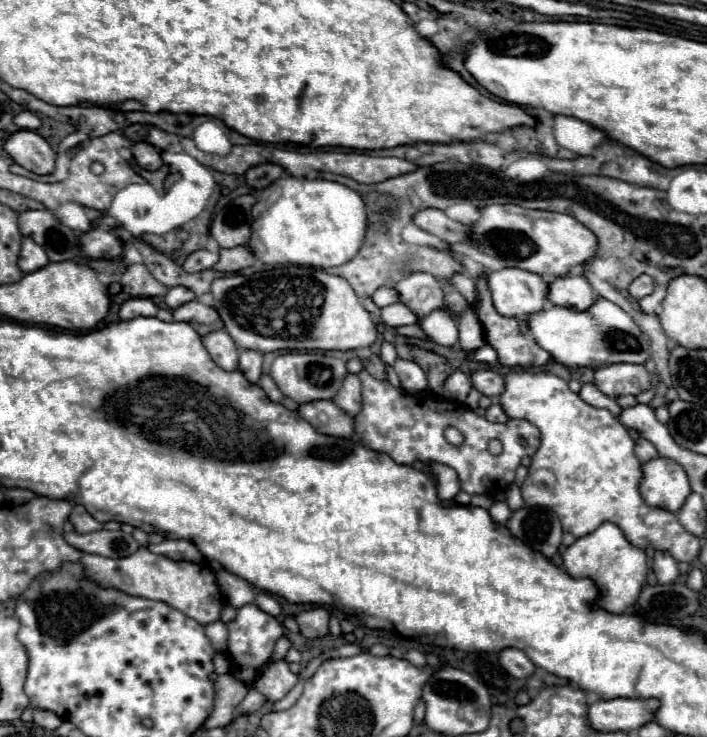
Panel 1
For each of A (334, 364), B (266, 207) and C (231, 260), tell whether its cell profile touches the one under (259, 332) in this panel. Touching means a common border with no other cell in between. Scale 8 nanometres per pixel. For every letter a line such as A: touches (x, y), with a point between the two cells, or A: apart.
A: touches (310, 350)
B: touches (296, 265)
C: touches (230, 272)

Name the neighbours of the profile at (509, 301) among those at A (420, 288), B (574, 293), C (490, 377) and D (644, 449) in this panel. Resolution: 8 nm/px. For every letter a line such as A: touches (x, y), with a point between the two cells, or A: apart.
A: apart
B: touches (545, 293)
C: apart
D: apart

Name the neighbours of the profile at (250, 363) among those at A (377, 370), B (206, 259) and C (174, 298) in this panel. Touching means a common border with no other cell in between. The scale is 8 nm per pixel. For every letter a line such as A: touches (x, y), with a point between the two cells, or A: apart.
A: apart
B: apart
C: apart

